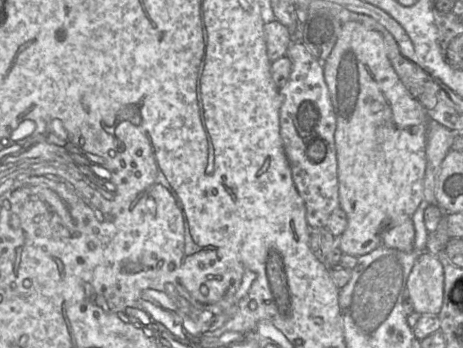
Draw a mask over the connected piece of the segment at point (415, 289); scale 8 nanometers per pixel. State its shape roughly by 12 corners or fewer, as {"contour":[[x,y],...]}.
{"contour":[[421,254],[407,280],[414,312],[437,316],[444,269]]}

